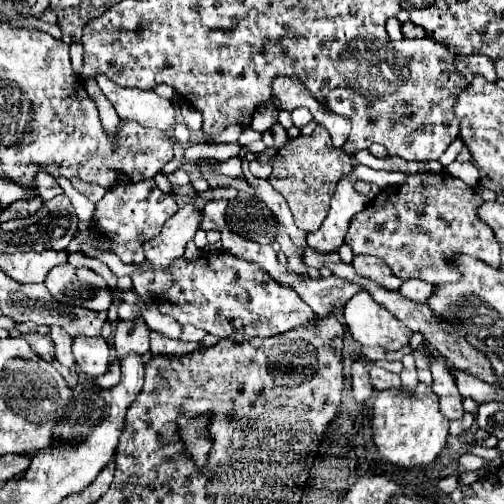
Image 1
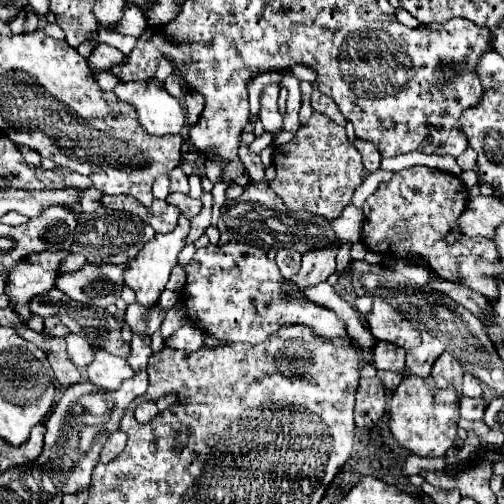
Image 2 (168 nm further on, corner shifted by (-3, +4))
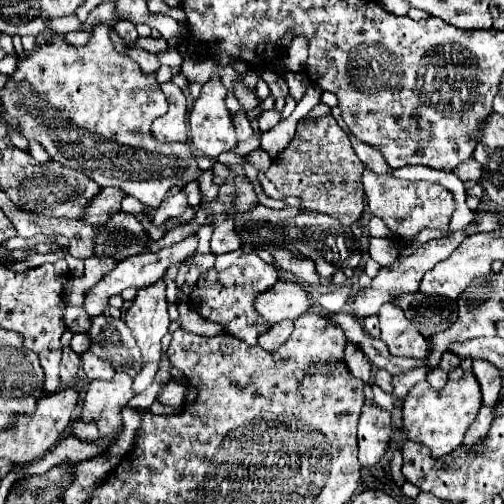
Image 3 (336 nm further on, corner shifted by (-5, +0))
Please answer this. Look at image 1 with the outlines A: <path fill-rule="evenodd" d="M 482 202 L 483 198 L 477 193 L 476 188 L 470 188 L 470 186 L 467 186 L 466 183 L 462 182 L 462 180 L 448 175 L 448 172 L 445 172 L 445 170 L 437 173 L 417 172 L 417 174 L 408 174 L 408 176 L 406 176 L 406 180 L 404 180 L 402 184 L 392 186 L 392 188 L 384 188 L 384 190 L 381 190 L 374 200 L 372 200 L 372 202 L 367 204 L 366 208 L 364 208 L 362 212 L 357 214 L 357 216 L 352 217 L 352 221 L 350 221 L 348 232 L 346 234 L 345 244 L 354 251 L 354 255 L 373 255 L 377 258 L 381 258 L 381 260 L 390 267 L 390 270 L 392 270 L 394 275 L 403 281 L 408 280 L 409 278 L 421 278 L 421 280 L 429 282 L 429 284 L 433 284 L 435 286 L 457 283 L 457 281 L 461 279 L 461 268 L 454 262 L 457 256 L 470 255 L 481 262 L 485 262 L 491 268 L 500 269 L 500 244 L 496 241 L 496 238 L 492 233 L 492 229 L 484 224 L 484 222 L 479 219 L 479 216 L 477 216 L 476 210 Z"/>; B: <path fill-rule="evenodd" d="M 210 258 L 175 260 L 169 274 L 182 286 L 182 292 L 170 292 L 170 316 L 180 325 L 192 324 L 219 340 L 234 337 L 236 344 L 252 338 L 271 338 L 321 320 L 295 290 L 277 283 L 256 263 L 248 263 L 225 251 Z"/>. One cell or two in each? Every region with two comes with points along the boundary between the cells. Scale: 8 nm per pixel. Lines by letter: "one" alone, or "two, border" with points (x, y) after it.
A: one
B: one

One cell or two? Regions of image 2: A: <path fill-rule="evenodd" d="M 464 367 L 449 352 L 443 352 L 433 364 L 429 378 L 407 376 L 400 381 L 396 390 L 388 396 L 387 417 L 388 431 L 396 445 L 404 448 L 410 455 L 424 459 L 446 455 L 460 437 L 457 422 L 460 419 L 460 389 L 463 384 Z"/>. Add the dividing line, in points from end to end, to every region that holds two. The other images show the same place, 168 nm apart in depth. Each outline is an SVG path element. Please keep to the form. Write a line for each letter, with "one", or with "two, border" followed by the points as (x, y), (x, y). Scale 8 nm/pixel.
A: two, border (430, 377), (440, 388), (451, 384), (458, 390)

